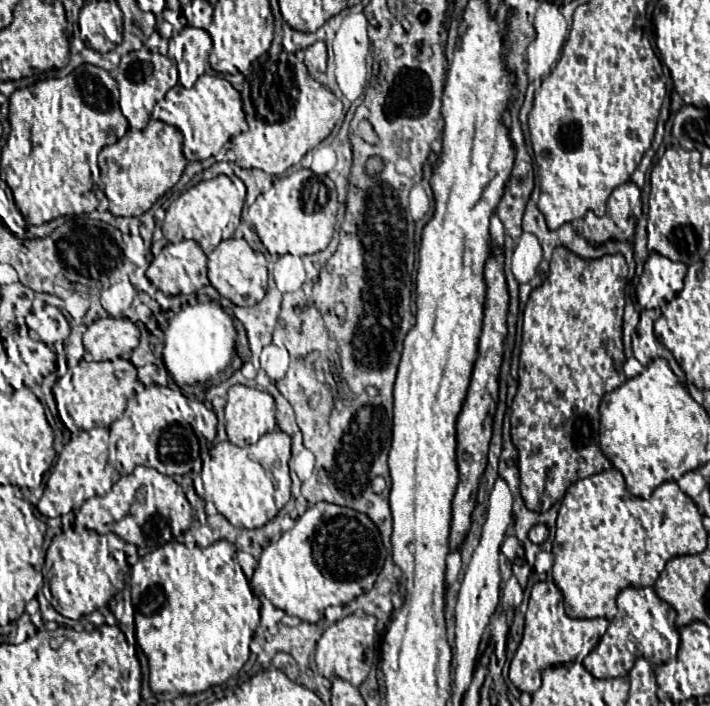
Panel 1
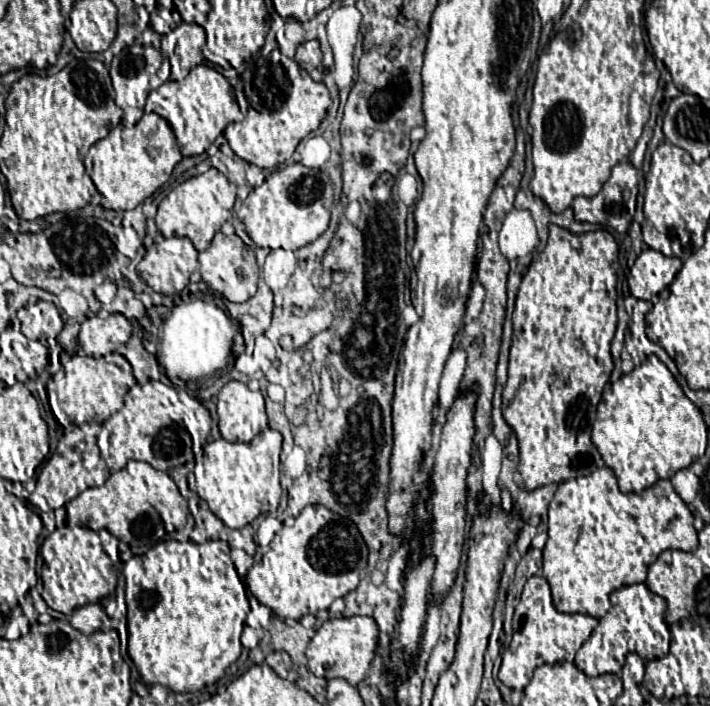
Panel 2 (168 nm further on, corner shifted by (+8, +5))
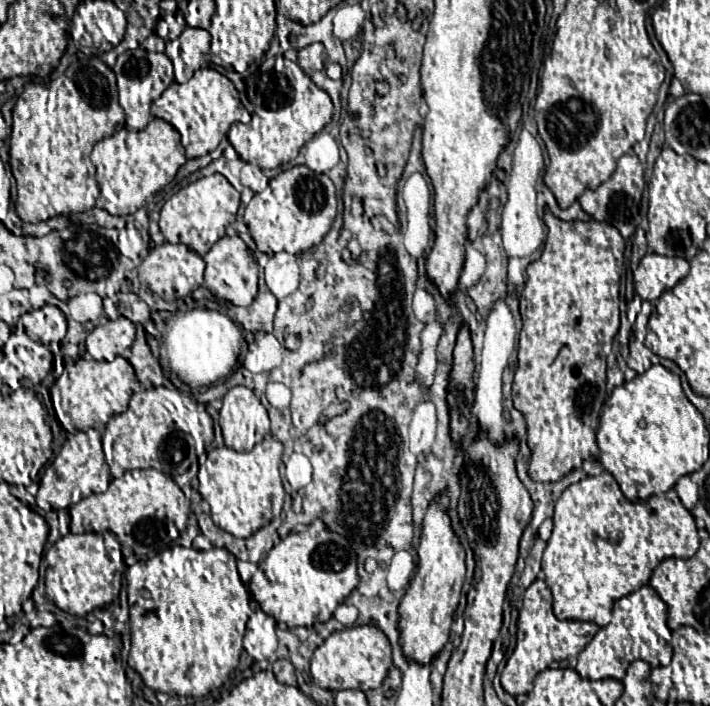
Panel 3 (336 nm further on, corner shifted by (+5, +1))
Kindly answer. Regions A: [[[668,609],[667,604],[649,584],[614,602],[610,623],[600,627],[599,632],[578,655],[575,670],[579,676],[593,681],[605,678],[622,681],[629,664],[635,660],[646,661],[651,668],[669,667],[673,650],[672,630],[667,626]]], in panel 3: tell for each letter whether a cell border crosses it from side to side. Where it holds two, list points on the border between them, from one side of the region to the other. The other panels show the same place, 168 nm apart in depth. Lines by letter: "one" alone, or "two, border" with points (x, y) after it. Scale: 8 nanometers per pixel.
A: one

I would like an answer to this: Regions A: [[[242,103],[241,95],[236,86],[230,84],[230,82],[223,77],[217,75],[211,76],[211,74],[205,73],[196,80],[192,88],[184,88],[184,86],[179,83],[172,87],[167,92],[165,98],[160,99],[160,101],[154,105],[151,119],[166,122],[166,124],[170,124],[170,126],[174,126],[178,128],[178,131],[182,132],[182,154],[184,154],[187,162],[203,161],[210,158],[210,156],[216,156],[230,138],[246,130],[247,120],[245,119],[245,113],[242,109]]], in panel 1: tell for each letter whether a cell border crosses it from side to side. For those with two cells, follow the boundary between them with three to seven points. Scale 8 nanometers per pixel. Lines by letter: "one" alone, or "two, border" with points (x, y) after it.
A: one

